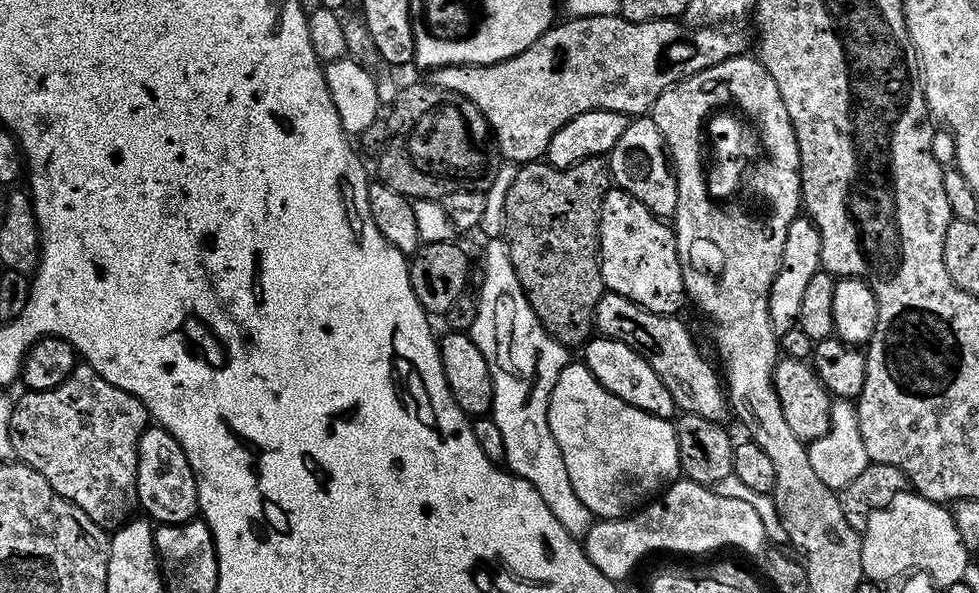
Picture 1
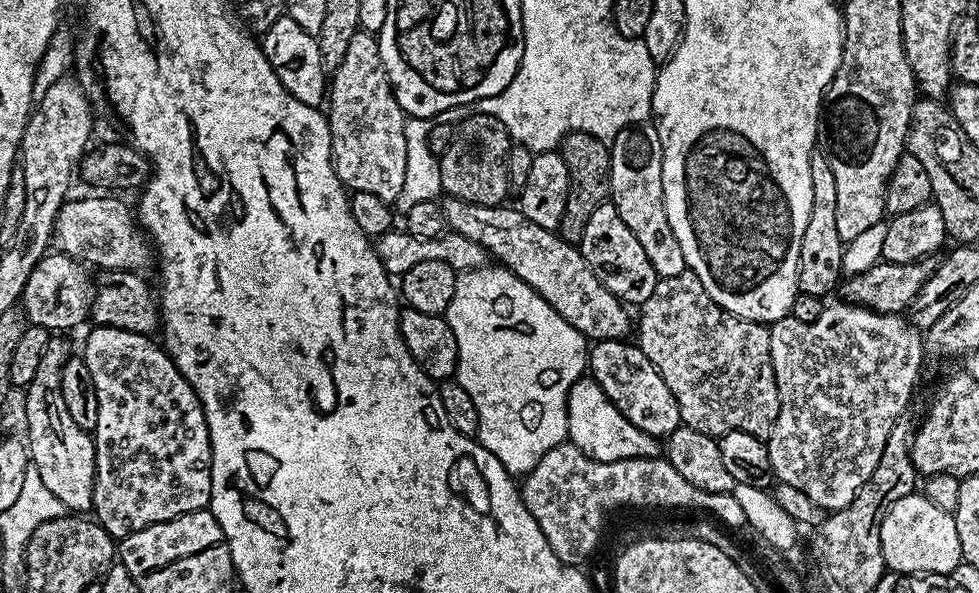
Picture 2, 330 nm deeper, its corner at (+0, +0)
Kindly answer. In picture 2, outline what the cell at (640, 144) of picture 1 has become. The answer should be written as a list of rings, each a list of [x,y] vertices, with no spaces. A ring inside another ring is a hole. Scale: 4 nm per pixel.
[[[655,123],[631,124],[622,129],[610,143],[612,149],[612,186],[610,202],[622,214],[622,222],[630,226],[634,238],[646,250],[646,258],[650,258],[650,266],[654,266],[657,277],[682,274],[688,266],[686,258],[682,258],[682,246],[678,246],[678,238],[674,238],[674,230],[670,230],[670,218],[666,218],[664,191],[662,190],[662,142],[658,138]]]

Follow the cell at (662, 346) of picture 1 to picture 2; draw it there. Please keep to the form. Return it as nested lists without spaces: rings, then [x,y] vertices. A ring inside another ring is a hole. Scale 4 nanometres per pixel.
[[[445,195],[439,201],[442,214],[448,222],[447,231],[462,234],[462,238],[470,238],[470,242],[478,242],[488,252],[493,261],[499,262],[509,272],[526,282],[526,286],[533,288],[550,307],[553,308],[574,330],[581,332],[589,341],[624,340],[633,331],[634,320],[628,317],[629,309],[624,301],[617,298],[605,284],[590,270],[586,258],[582,258],[579,247],[568,244],[556,232],[546,230],[542,226],[534,226],[526,214],[522,214],[519,207],[497,206],[487,208],[474,202],[466,202],[462,198]]]

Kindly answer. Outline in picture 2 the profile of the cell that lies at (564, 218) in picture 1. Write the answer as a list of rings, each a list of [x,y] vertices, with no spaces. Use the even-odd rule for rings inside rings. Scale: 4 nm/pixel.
[[[570,132],[560,144],[558,151],[568,167],[568,197],[566,210],[560,219],[558,234],[566,243],[579,245],[586,222],[598,206],[609,199],[612,186],[612,149],[607,143],[590,134]]]

